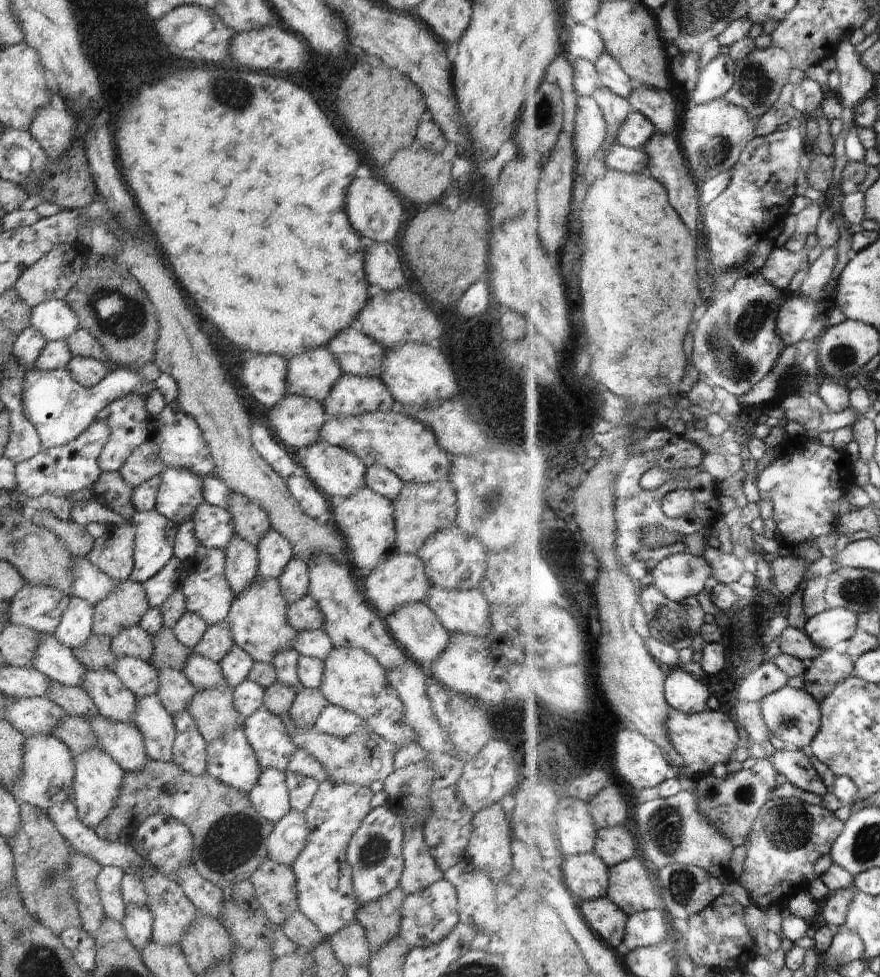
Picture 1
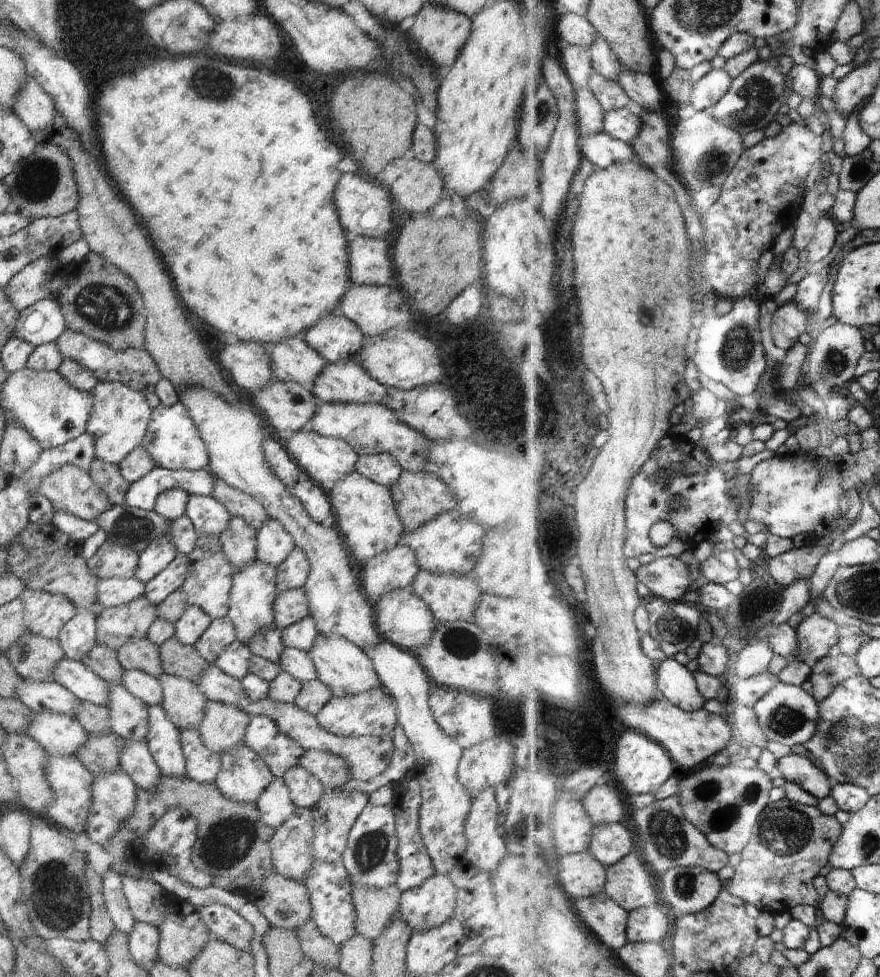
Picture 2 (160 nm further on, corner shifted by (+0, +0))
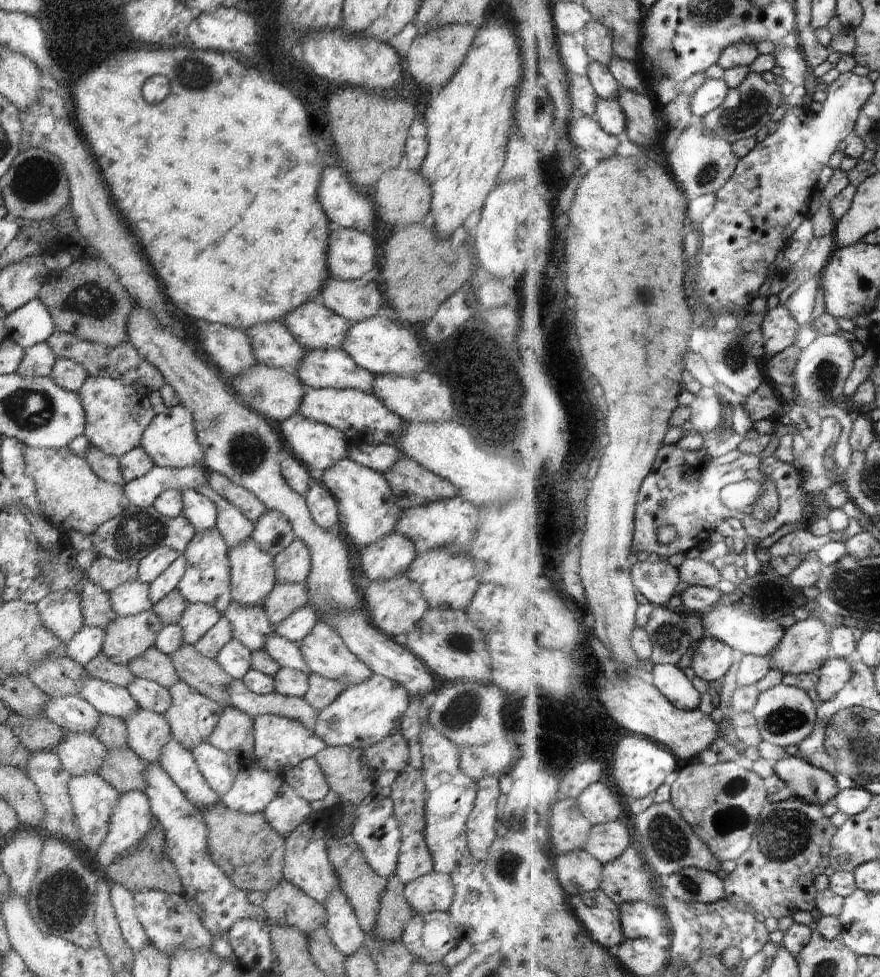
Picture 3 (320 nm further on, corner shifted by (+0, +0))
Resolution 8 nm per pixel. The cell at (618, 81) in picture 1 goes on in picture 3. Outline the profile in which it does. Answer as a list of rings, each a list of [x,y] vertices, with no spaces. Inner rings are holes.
[[[593,18],[582,29],[580,36],[591,60],[610,66],[614,58],[614,36],[610,28]]]

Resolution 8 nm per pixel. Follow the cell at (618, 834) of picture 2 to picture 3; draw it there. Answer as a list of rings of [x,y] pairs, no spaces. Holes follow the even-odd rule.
[[[620,819],[608,824],[595,825],[586,849],[607,865],[622,857],[630,846],[632,846],[630,828]]]

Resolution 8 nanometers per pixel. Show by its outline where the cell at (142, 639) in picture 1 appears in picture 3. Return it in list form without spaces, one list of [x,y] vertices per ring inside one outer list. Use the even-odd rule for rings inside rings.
[[[154,646],[137,659],[132,659],[127,667],[136,677],[160,683],[166,688],[180,680],[170,657]]]

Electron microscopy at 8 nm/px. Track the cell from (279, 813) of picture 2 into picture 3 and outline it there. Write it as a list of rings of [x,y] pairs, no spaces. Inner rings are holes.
[[[283,781],[276,798],[263,810],[268,824],[281,836],[286,838],[296,827],[307,821],[314,810],[310,803],[300,798],[296,791]]]

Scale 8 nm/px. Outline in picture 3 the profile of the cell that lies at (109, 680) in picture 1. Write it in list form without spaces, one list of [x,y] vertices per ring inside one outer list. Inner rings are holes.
[[[139,706],[124,722],[127,726],[128,746],[146,763],[160,764],[161,750],[173,738],[164,715]]]

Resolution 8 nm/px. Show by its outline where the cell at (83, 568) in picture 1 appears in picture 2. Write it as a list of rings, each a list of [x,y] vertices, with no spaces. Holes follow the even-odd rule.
[[[136,577],[127,579],[98,578],[98,580],[97,603],[100,603],[104,609],[127,605],[145,593],[145,584]]]

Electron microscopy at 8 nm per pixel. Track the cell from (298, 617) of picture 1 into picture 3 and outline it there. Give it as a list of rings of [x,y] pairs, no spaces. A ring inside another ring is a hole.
[[[275,583],[262,607],[268,620],[275,626],[306,605],[309,605],[309,592],[304,583]]]

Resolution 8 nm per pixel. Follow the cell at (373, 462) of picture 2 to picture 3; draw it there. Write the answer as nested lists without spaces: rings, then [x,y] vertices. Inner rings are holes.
[[[368,442],[368,444],[353,445],[350,443],[349,445],[351,447],[347,457],[350,460],[382,474],[404,457],[403,452],[394,444]]]

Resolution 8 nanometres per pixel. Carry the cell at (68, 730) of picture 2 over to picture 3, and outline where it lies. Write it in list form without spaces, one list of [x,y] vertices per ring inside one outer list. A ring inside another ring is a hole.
[[[66,731],[63,741],[57,746],[54,752],[58,755],[60,762],[72,777],[80,777],[85,774],[96,774],[99,771],[99,767],[104,764],[107,750],[108,748],[94,735]]]

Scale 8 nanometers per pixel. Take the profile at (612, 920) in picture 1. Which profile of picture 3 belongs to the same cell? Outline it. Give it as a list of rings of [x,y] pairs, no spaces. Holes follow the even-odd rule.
[[[603,888],[580,896],[570,896],[570,903],[600,944],[609,950],[624,944],[626,936],[621,905],[610,898]]]

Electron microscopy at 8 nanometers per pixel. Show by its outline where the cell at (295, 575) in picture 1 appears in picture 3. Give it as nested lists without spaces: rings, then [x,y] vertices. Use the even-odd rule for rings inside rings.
[[[294,539],[273,557],[276,583],[304,583],[311,571],[310,549],[300,539]]]

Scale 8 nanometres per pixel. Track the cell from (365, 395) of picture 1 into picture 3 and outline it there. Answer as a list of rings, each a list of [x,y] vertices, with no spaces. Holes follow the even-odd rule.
[[[306,349],[306,354],[300,360],[294,375],[304,384],[312,388],[325,389],[356,389],[371,392],[374,375],[365,368],[358,366],[354,359],[344,350],[340,349]]]

